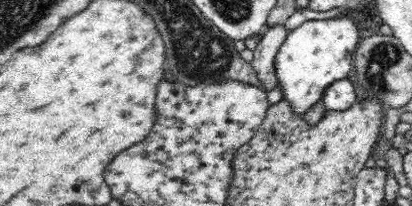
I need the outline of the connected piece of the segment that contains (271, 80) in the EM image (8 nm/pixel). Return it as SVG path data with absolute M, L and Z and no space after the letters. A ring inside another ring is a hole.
M284 25L265 27L258 36L259 42L253 50L253 59L249 63L259 80L259 87L267 93L279 85L274 61L288 33Z

